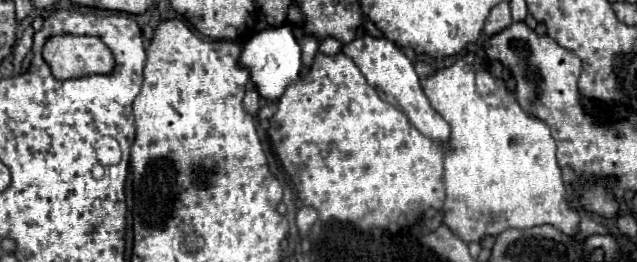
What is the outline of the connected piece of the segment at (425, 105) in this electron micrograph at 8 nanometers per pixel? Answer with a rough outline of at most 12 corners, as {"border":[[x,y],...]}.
{"border":[[386,38],[342,46],[380,98],[430,140],[450,126],[430,106],[414,64]]}

